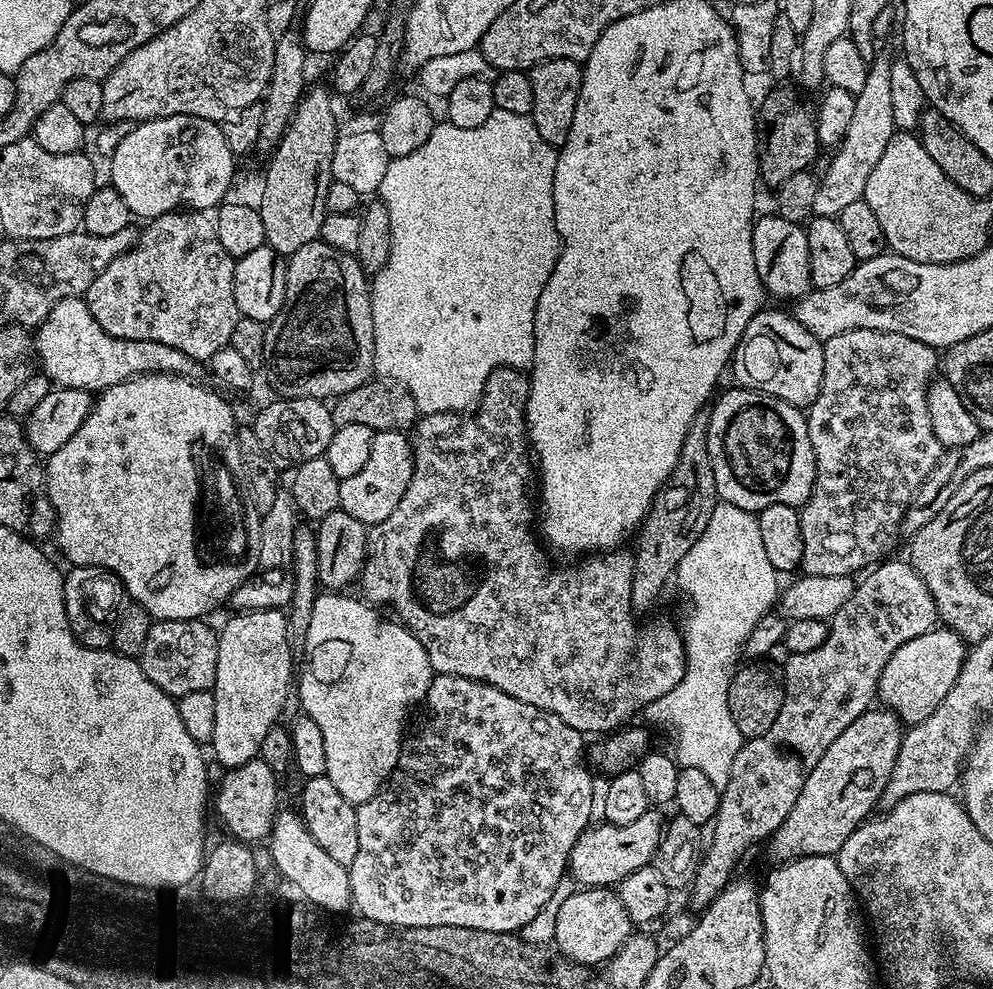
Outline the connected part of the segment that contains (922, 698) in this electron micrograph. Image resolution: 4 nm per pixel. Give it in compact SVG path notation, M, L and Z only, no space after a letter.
M936 626L929 632L911 638L890 655L881 672L876 688L879 703L888 711L895 712L898 719L908 726L930 718L930 714L938 710L938 702L942 702L942 698L946 698L954 686L964 665L965 655L964 639L943 626Z

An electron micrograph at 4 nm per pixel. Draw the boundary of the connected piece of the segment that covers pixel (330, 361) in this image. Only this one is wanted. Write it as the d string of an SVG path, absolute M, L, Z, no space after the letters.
M319 238L306 242L302 250L293 256L287 257L288 273L286 274L286 298L282 302L282 310L273 320L266 325L266 350L262 373L268 379L268 384L273 388L275 395L280 398L293 400L294 398L314 398L315 400L331 401L337 396L354 390L354 386L362 386L374 376L374 318L372 317L372 293L370 291L369 277L360 268L355 255L351 252L339 252L334 246L326 246L326 242Z

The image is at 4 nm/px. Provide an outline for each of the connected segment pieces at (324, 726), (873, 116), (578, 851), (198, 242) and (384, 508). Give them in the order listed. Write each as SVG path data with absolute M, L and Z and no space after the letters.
M348 594L317 595L302 649L304 669L298 672L298 695L303 715L314 718L322 730L322 743L326 746L324 775L334 782L346 802L358 805L374 798L388 783L400 757L408 715L417 711L434 673L422 642L414 638L410 629L395 619L383 620L376 613L379 611L363 599L344 595Z
M879 51L869 63L862 90L856 94L853 119L843 136L843 141L837 145L828 170L819 179L812 211L817 216L835 216L850 206L851 202L863 199L866 181L882 153L889 145L890 138L896 131L894 110L891 107L890 66L893 55Z
M650 810L635 822L626 822L626 826L603 822L585 828L568 859L572 880L580 886L607 888L619 885L634 870L649 867L666 823L665 817L656 812L659 811Z
M177 210L167 212L161 216L149 219L146 226L139 229L136 244L128 252L114 258L112 262L97 277L82 296L88 303L90 314L94 314L94 322L106 330L114 338L126 338L127 340L145 340L146 342L162 342L165 346L174 346L174 350L182 350L190 358L207 362L217 350L222 350L230 345L230 334L234 334L234 322L240 320L240 311L234 302L234 257L218 242L218 230L215 219L204 210Z
M375 433L370 442L370 455L362 470L340 482L339 508L346 514L358 518L358 522L369 526L390 518L391 512L398 507L398 502L402 502L406 486L410 486L413 470L412 442L405 433Z

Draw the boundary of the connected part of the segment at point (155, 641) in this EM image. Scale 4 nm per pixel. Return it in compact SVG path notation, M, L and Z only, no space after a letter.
M203 619L198 620L157 620L150 626L146 634L146 642L142 646L138 657L142 670L154 686L161 688L166 695L179 698L186 694L194 694L194 690L210 690L216 681L218 670L218 632L214 627L204 624Z

